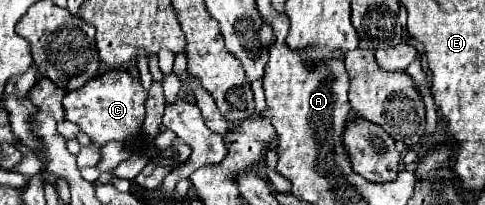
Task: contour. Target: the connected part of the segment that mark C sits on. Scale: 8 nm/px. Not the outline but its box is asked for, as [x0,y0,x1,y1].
[63,69,149,153]

